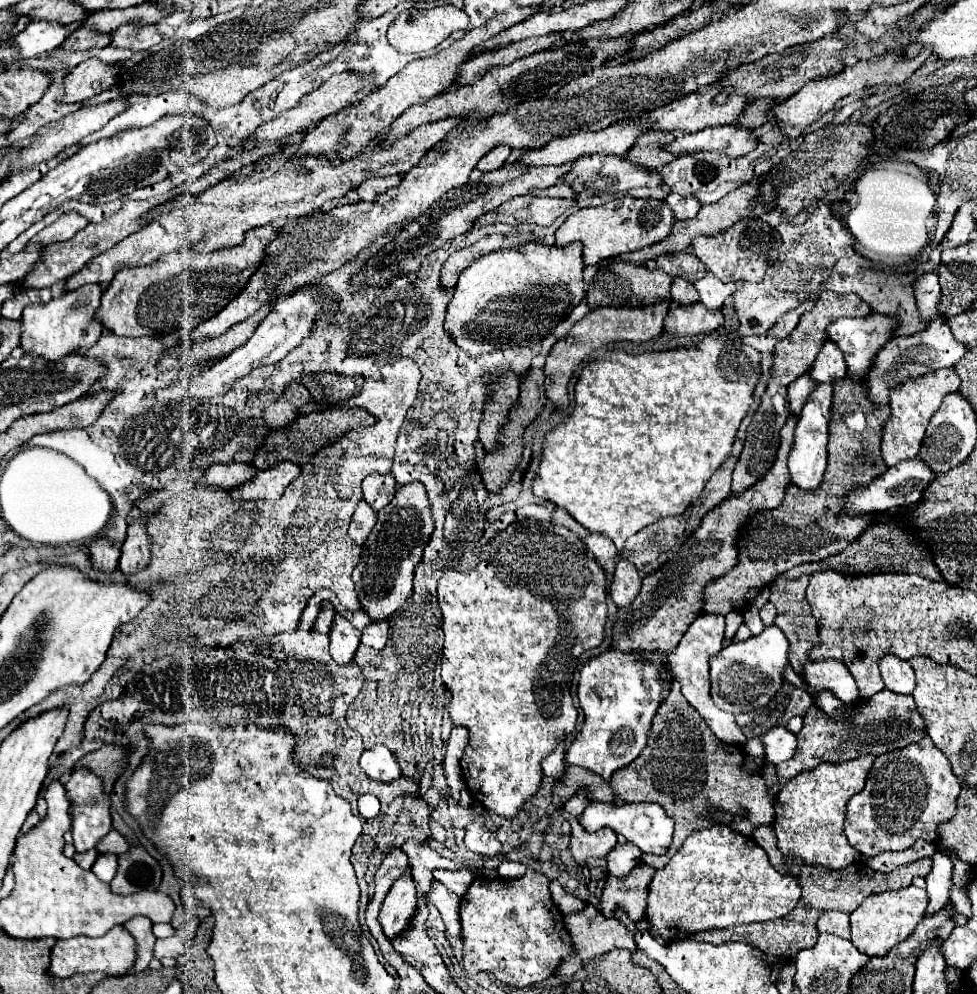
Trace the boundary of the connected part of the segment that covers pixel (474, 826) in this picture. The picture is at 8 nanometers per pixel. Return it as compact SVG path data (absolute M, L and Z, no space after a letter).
M473 821L469 829L469 835L465 835L467 849L485 857L493 857L501 851L501 843L495 839L495 835L491 835L491 831L481 821Z

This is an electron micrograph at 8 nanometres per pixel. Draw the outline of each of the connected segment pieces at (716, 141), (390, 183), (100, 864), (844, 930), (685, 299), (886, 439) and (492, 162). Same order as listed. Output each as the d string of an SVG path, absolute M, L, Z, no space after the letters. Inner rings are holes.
M723 125L723 127L709 127L689 135L679 135L665 149L677 155L679 153L691 155L697 151L717 151L717 153L725 153L731 159L737 159L741 155L747 155L755 147L757 147L757 141L749 137L747 129Z
M389 175L389 177L371 177L369 181L363 181L361 187L357 187L359 199L363 201L373 201L377 195L385 193L391 187L397 187L401 183L399 175Z
M101 853L93 865L93 873L103 881L109 883L115 877L117 871L117 855L113 853Z
M827 911L827 913L823 913L823 917L819 917L817 931L833 933L833 935L849 939L849 915L841 913L841 911Z
M677 277L673 279L673 285L671 285L671 299L677 303L677 305L687 305L687 303L697 303L699 297L697 297L697 289L693 287L693 283Z
M933 371L925 373L917 379L903 379L901 387L897 391L892 391L889 406L891 408L891 419L887 421L883 429L883 443L881 443L881 453L885 463L897 465L899 461L913 459L919 449L921 441L925 437L925 429L933 417L933 413L941 407L941 399L947 393L957 391L961 385L961 379L957 377L955 371Z
M497 145L485 157L481 157L481 161L477 163L477 169L481 169L481 171L495 171L507 161L507 157L509 157L509 145Z

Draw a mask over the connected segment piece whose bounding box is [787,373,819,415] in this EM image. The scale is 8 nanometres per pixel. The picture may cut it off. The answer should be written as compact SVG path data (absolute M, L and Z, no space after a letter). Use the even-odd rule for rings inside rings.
M809 373L801 375L799 379L795 379L789 389L787 389L787 397L789 397L789 409L793 415L799 415L803 405L805 405L805 397L809 397L809 393L813 391L813 385L819 385L817 381L811 379Z

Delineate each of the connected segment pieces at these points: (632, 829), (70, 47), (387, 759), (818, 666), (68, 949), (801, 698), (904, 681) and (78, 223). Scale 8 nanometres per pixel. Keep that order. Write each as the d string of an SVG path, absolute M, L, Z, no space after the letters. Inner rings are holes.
M593 801L589 803L589 807L583 811L583 815L579 817L581 825L593 833L601 827L611 827L615 833L623 835L629 843L637 845L643 853L655 853L661 855L669 849L671 845L671 835L673 835L673 819L665 813L665 809L661 809L661 805L657 803L627 803L623 807L615 805L615 803L599 803Z
M85 27L75 29L63 43L59 49L65 51L81 51L81 49L95 49L95 47L107 47L109 45L109 35L101 35L95 31L89 31Z
M373 745L371 749L363 751L359 765L369 779L375 779L381 783L391 783L397 777L401 777L401 767L385 745Z
M817 661L813 665L805 665L803 679L809 683L809 693L819 689L829 689L841 701L857 701L859 691L853 675L845 669L843 661Z
M115 925L109 929L103 937L85 937L77 935L75 939L57 939L51 949L51 967L49 973L55 977L69 977L75 973L89 973L89 971L101 971L111 977L123 977L133 971L137 959L135 951L135 939L129 931L123 929L123 925Z
M793 689L793 693L789 695L789 705L779 721L779 727L785 727L787 721L795 715L805 715L809 705L813 705L813 697L805 689Z
M889 653L889 655L881 657L879 671L885 681L885 689L891 689L895 693L913 693L915 673L907 661Z
M65 213L61 219L57 219L53 225L45 227L41 233L37 233L37 237L33 237L33 241L29 241L29 245L51 245L57 241L65 241L69 237L73 237L77 231L81 231L87 225L87 219L83 219L77 213Z

